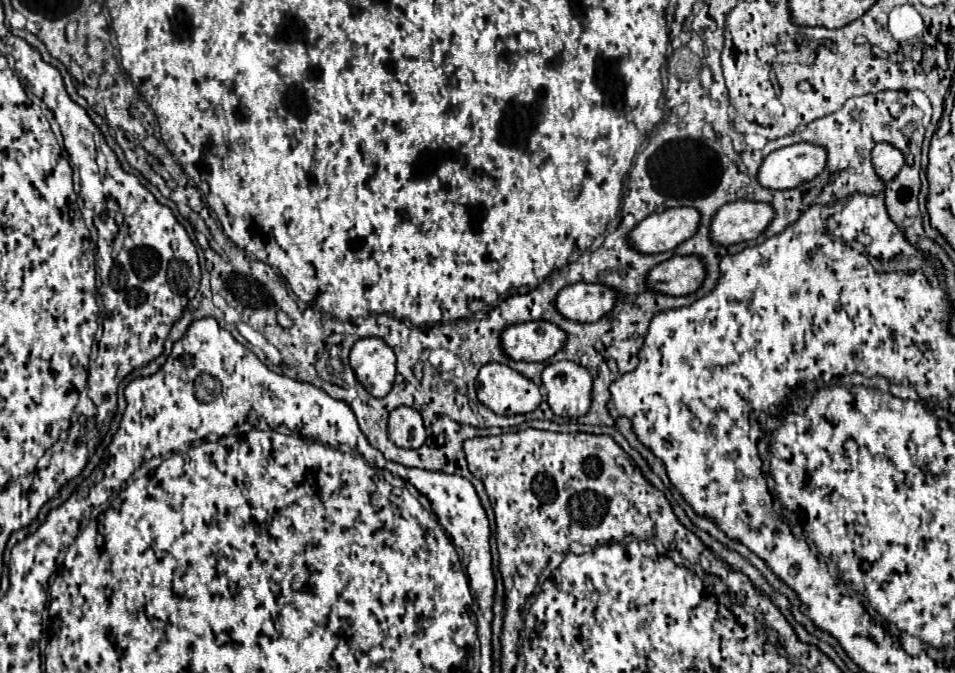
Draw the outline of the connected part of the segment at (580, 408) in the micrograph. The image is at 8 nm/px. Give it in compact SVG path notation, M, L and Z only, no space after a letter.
M569 360L545 366L541 382L547 392L547 404L553 414L563 418L579 418L591 406L591 374Z

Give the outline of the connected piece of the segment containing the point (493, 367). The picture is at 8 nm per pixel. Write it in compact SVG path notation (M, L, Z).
M495 362L479 370L475 390L479 402L501 416L533 412L543 400L539 388L529 378Z

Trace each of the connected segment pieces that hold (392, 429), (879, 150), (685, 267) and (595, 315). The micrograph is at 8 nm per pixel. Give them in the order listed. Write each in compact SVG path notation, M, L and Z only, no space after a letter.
M401 406L389 414L389 440L399 448L419 448L425 442L425 426L421 414Z
M877 144L873 148L873 166L883 182L893 180L899 174L903 162L903 154L889 144Z
M673 256L647 272L647 286L667 296L687 296L695 292L705 278L705 266L697 256Z
M571 284L555 298L555 308L567 320L595 322L605 316L615 304L615 292L603 284Z

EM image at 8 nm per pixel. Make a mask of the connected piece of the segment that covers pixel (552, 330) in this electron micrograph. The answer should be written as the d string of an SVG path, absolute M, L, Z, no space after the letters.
M545 320L513 324L499 338L503 352L523 362L545 362L565 344L565 332Z

